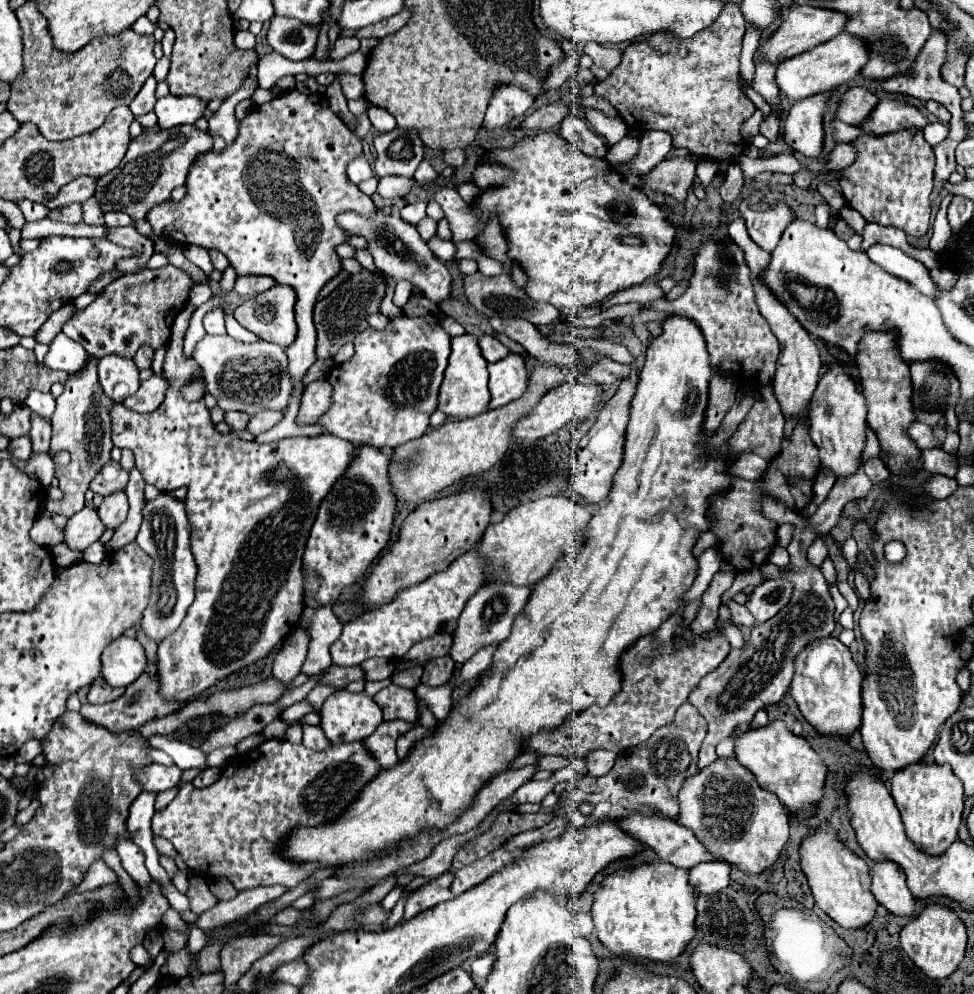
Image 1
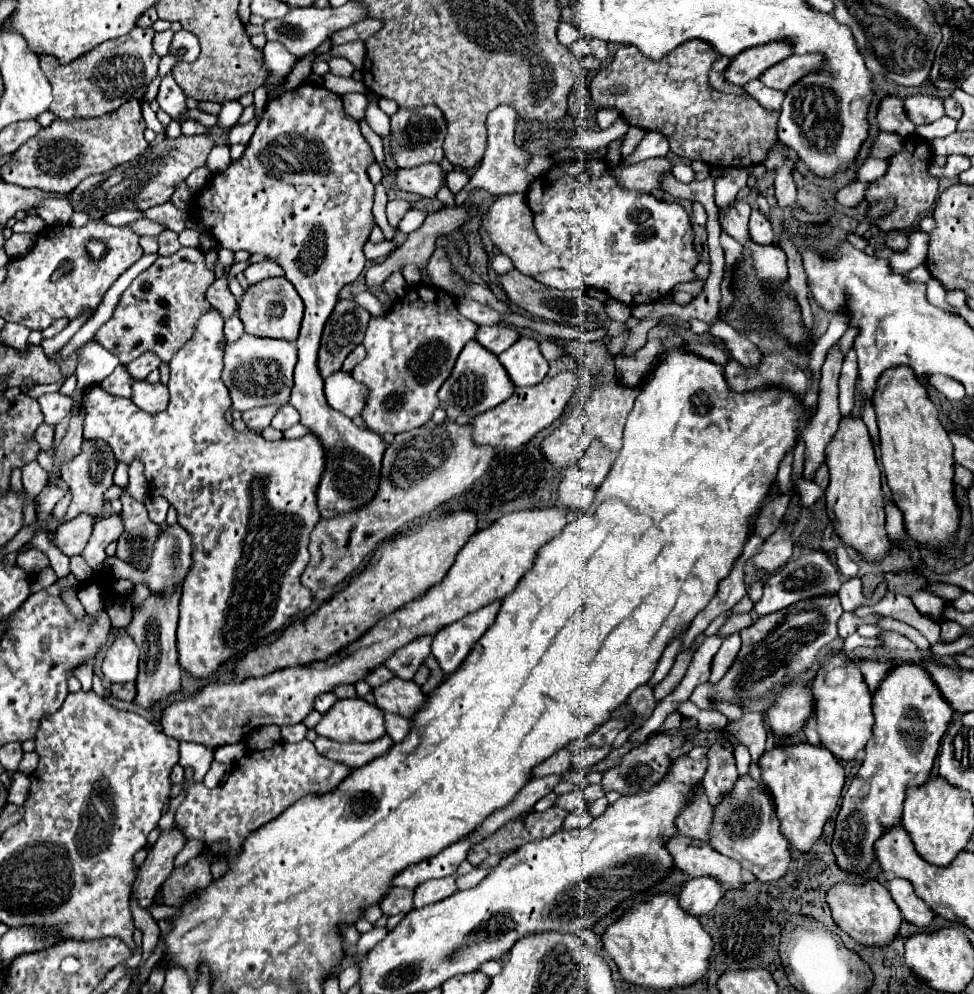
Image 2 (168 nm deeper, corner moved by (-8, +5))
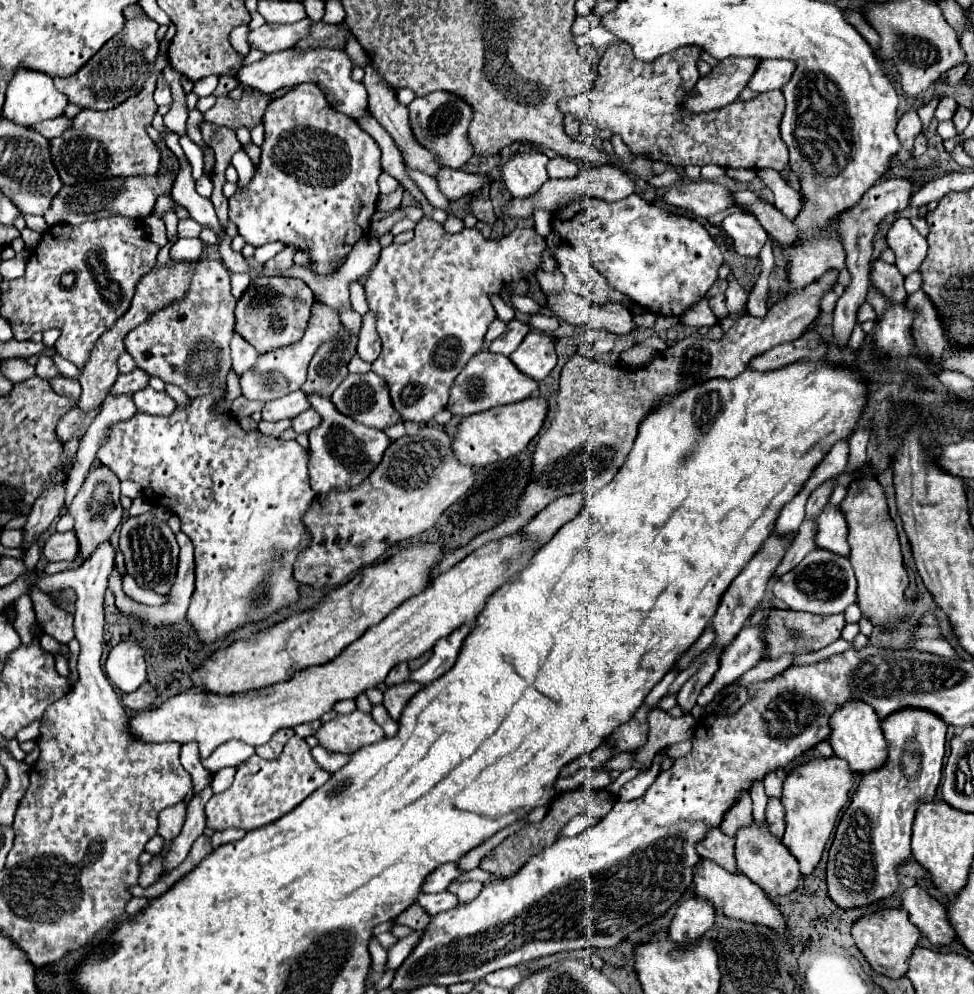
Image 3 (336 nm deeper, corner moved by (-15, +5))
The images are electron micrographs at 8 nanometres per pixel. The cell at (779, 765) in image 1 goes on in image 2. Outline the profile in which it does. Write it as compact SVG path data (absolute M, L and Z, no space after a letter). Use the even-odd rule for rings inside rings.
M800 742L794 746L776 746L774 750L764 752L760 758L760 770L762 780L772 796L780 830L784 836L788 836L786 840L790 848L798 852L810 852L814 842L822 836L822 828L840 800L844 786L842 764L824 746Z

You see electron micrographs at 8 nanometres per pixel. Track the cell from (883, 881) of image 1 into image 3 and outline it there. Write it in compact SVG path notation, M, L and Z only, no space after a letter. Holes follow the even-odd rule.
M911 886L901 896L909 920L925 934L933 946L945 946L955 938L955 930L947 920L945 906L927 894L921 886Z

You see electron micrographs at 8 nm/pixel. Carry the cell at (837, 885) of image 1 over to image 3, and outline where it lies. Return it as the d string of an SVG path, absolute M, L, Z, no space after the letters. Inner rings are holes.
M879 908L871 914L857 918L851 926L851 936L855 940L855 946L863 952L865 960L871 964L875 972L891 978L901 978L907 970L907 960L913 948L917 946L921 932L917 926L909 922L907 912L903 908Z

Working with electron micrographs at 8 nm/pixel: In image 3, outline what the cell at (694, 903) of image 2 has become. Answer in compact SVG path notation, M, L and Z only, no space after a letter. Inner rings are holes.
M697 896L685 898L677 912L675 918L669 926L669 936L675 942L689 942L695 938L701 938L715 922L715 908L711 908L709 900L699 900Z

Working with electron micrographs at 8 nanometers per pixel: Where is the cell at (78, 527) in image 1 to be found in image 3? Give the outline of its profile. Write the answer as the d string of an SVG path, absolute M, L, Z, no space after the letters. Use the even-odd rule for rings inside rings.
M73 530L69 532L55 532L43 546L43 556L49 562L59 560L75 560L79 556L79 540Z

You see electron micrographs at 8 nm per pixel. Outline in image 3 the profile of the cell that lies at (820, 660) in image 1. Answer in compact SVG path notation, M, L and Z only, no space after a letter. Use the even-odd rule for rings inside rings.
M849 700L841 708L837 708L829 720L829 726L831 726L829 744L833 746L835 756L849 762L851 770L871 772L883 766L883 762L887 760L887 744L879 726L879 716L873 712L869 704L863 704L863 700Z

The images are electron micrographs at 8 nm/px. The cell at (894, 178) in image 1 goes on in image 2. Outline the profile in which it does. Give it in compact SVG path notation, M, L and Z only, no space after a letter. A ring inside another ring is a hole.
M908 136L904 142L904 152L890 158L886 176L874 180L866 190L866 202L870 206L868 220L874 220L882 232L888 230L918 230L918 220L930 210L938 196L938 180L928 174L928 162L932 158L930 146L920 136ZM882 210L890 210L888 216L880 218Z

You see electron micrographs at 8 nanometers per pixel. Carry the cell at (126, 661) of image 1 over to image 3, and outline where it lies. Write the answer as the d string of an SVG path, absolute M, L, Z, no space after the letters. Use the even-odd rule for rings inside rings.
M119 642L107 656L105 672L111 684L115 684L121 692L137 690L147 680L143 650L135 642Z

